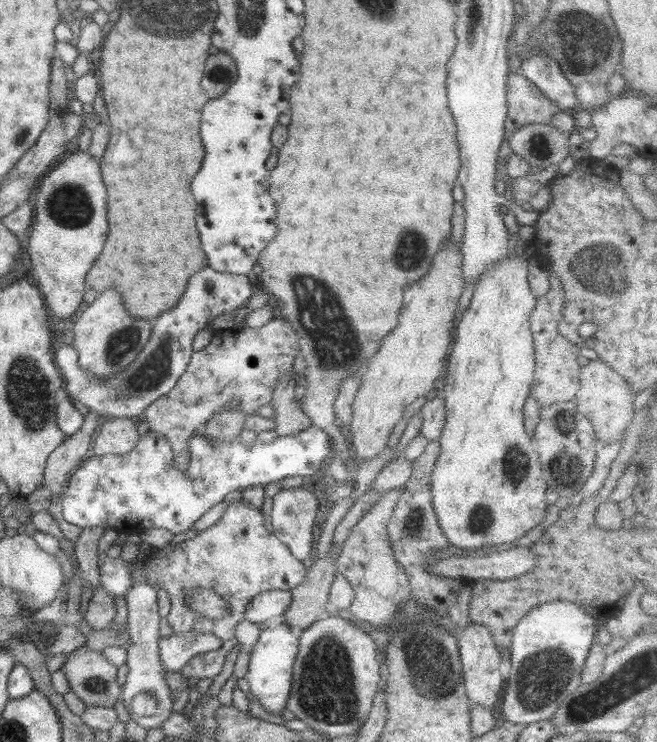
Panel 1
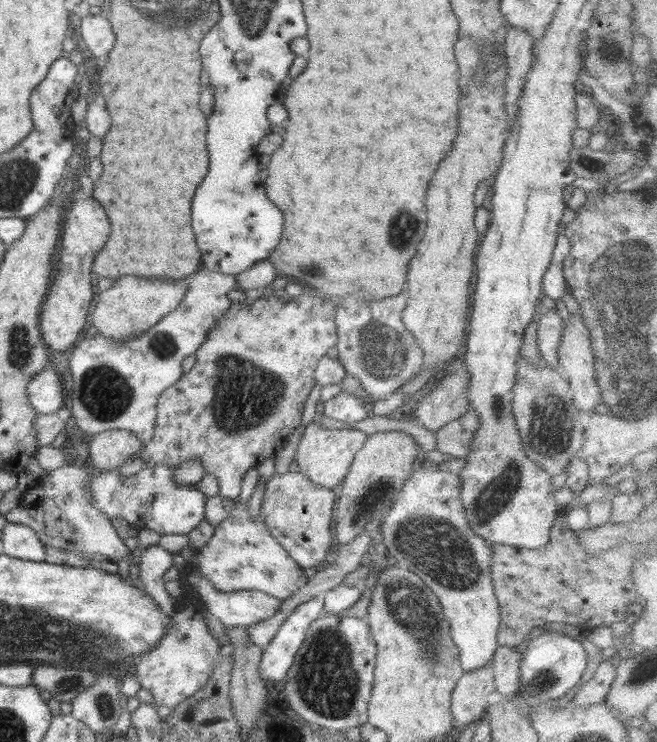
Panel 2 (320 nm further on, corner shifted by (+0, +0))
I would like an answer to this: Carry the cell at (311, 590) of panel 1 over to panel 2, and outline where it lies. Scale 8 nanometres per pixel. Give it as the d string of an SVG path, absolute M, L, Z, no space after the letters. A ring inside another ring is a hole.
M403 431L378 432L367 436L336 492L336 537L339 546L352 543L366 532L368 524L381 521L403 492L406 481L420 461L420 447Z

